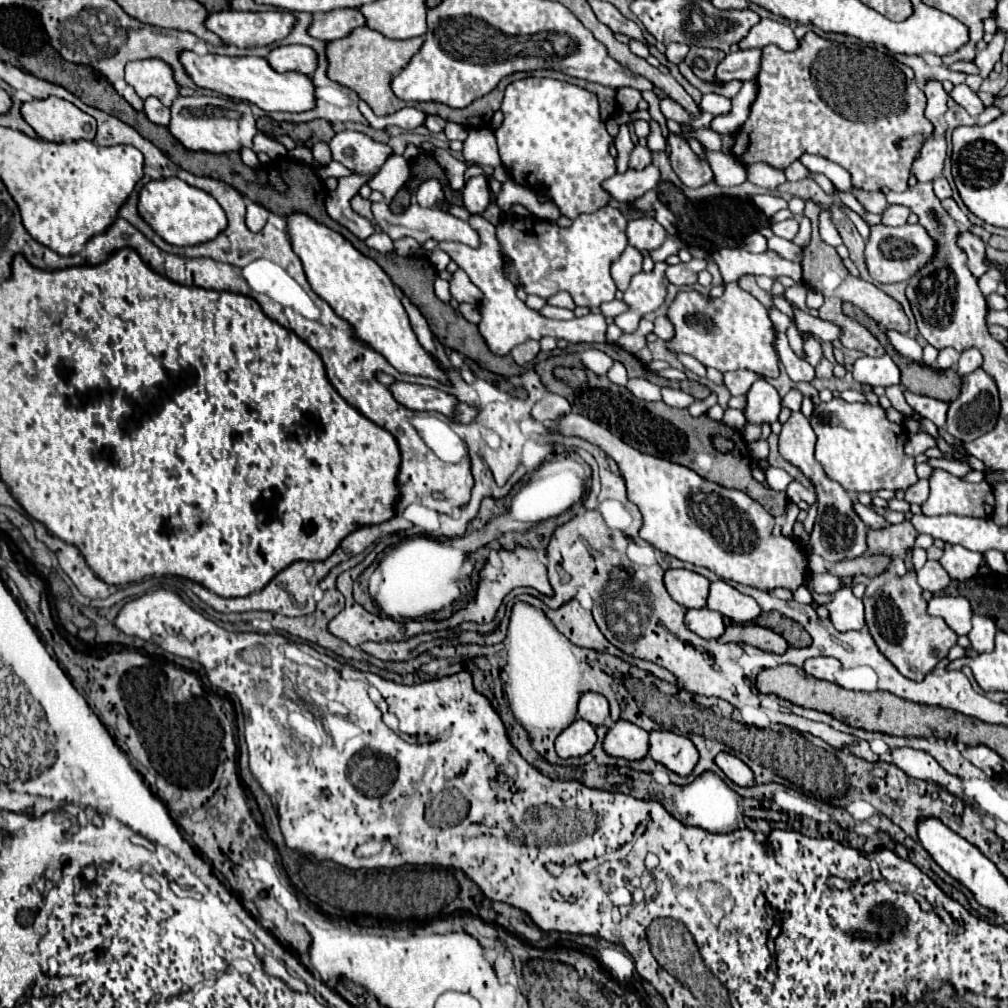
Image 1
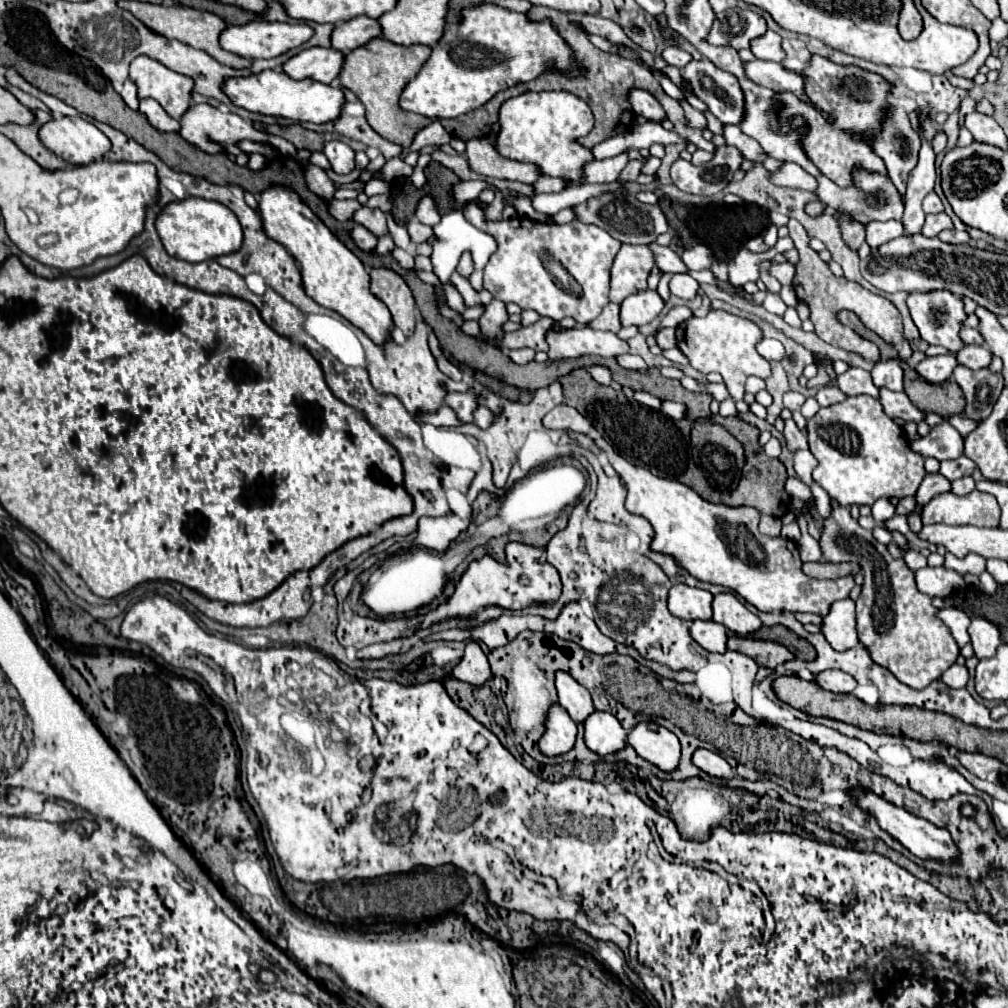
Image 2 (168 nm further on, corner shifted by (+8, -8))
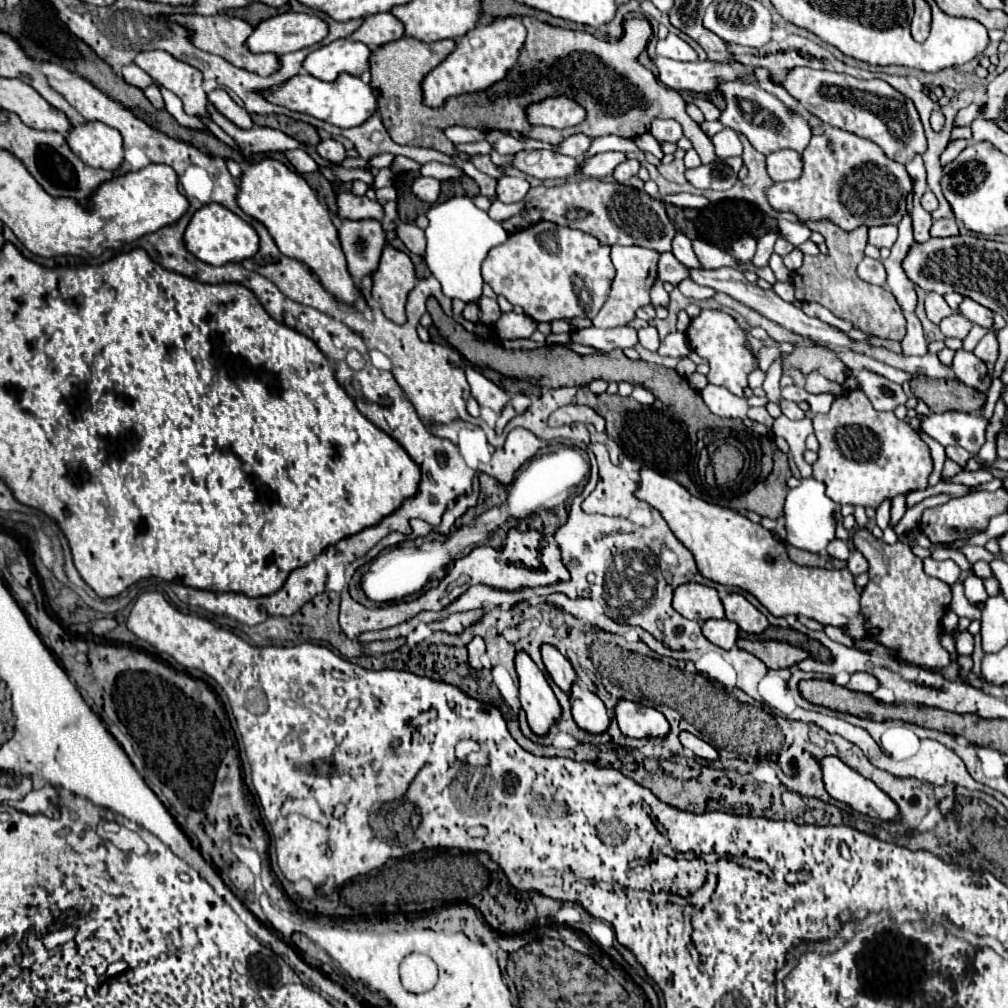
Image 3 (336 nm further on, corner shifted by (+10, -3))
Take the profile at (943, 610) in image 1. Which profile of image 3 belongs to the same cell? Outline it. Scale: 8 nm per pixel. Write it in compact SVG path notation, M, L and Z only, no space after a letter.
M956 581L952 585L952 603L950 603L950 609L958 615L958 617L968 617L968 619L980 619L982 615L982 609L978 607L972 607L968 603L968 599L964 597L964 581Z

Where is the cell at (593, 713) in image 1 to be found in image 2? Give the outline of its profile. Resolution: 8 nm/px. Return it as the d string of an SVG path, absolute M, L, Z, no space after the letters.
M556 672L556 688L558 688L558 702L566 708L574 722L586 722L586 718L594 712L594 704L590 692L580 686L570 674Z

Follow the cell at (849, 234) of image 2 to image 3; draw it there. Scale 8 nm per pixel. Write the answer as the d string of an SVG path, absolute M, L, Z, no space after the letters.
M806 223L812 231L820 231L828 243L828 255L804 255L804 263L794 271L794 287L798 301L816 301L830 309L834 315L848 319L856 329L880 339L900 341L906 335L906 319L896 297L884 287L870 285L856 275L856 265L864 259L868 229L858 227L852 233L840 231L832 223Z

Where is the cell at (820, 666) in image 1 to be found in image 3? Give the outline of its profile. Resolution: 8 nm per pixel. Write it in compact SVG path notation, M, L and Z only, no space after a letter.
M856 673L856 675L850 677L850 683L848 683L846 687L852 689L852 691L874 693L874 691L880 687L880 683L878 683L878 679L876 679L874 675L870 675L870 673Z

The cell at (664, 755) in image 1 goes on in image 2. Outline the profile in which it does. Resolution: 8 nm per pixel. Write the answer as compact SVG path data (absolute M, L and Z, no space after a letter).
M640 722L628 734L628 744L662 772L674 772L680 762L680 742L678 738L654 722Z

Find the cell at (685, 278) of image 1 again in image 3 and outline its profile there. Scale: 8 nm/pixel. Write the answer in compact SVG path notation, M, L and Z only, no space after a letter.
M692 279L682 281L682 283L678 285L678 289L680 289L686 297L690 297L690 299L694 299L694 301L710 299L710 297L714 297L714 295L716 295L716 291L714 291L714 289L710 289L710 287L702 287L702 285L694 283Z

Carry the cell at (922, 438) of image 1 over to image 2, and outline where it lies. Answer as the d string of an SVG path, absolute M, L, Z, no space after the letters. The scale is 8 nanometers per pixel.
M946 420L944 424L934 426L932 434L928 434L926 438L910 440L910 448L912 448L912 452L920 454L924 460L936 458L938 462L944 462L944 460L954 460L954 458L962 456L964 442L962 442L958 430Z

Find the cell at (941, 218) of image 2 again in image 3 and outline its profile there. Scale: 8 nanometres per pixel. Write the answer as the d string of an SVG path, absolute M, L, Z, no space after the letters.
M920 193L914 195L914 209L912 209L912 223L914 223L914 239L916 243L924 243L930 239L930 225L932 225L932 217L930 213L926 213L920 205Z

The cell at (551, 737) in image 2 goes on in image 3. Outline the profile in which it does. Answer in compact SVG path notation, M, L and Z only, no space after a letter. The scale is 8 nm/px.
M524 651L516 653L514 665L520 681L520 705L526 711L528 725L536 735L546 735L550 725L554 725L560 717L560 705L554 691L542 671Z

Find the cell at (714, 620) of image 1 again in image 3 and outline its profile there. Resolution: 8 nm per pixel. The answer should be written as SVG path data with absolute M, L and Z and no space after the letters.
M710 619L702 625L702 633L714 645L718 645L722 649L732 649L738 641L740 627L728 619Z

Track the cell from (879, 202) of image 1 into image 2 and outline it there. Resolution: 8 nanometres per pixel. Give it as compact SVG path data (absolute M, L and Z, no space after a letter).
M854 172L858 176L858 188L840 188L838 184L830 182L826 176L818 176L818 198L828 204L830 208L850 214L858 222L870 222L870 220L902 220L904 204L898 200L898 192L894 192L894 184L890 184L890 178L886 176L870 176L870 172Z

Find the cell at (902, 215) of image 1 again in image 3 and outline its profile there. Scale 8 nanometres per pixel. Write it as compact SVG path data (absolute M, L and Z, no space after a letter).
M880 225L880 227L870 227L868 229L868 243L882 249L882 247L892 247L898 237L898 227L896 225Z

